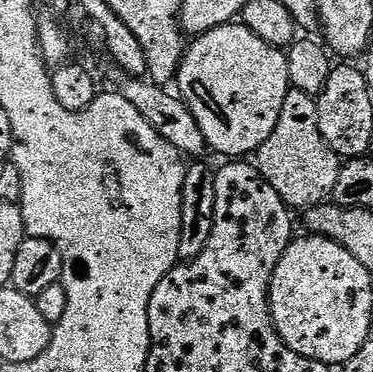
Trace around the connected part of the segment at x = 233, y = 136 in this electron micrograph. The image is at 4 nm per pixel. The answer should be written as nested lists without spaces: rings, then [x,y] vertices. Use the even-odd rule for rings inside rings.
[[[231,22],[208,30],[187,47],[186,57],[182,59],[178,71],[176,88],[181,100],[196,118],[207,149],[215,148],[220,155],[226,156],[222,158],[246,158],[249,152],[250,155],[257,153],[258,148],[268,142],[268,134],[272,134],[272,130],[276,130],[276,122],[280,122],[280,109],[291,90],[286,52],[268,46],[268,42],[256,38],[256,34],[240,22]]]

